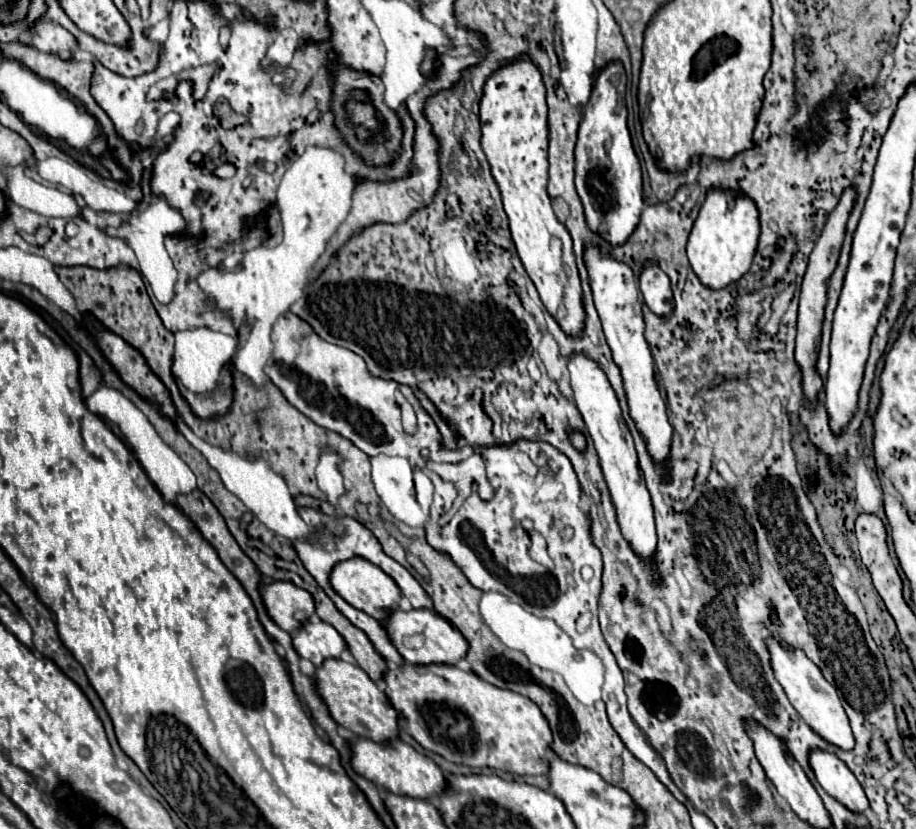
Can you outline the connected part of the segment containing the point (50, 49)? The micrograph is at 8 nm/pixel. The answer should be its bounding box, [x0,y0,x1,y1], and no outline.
[31,19,77,59]

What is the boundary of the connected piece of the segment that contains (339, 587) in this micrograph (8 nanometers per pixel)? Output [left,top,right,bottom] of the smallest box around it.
[329,559,401,621]

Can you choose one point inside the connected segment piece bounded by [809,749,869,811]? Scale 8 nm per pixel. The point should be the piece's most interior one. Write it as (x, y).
(833, 775)

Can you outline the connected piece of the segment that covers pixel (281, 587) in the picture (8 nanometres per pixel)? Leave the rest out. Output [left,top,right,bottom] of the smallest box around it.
[259,581,315,633]

